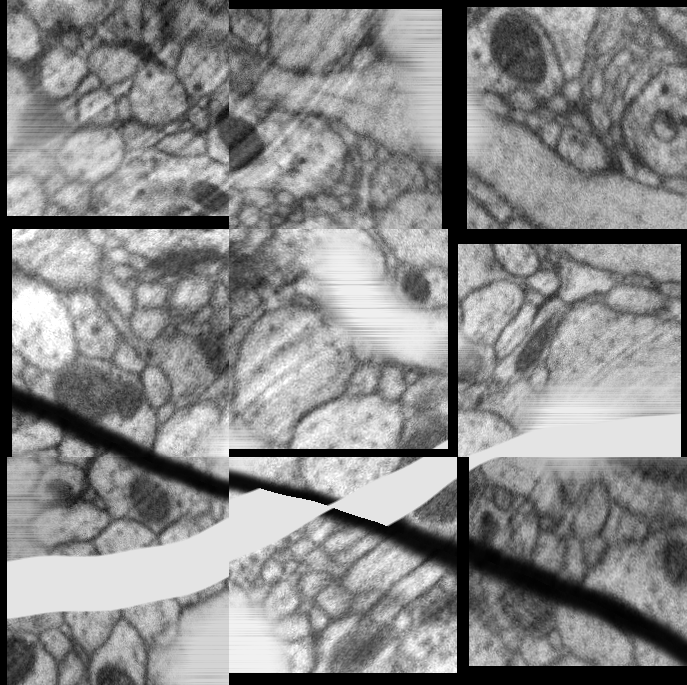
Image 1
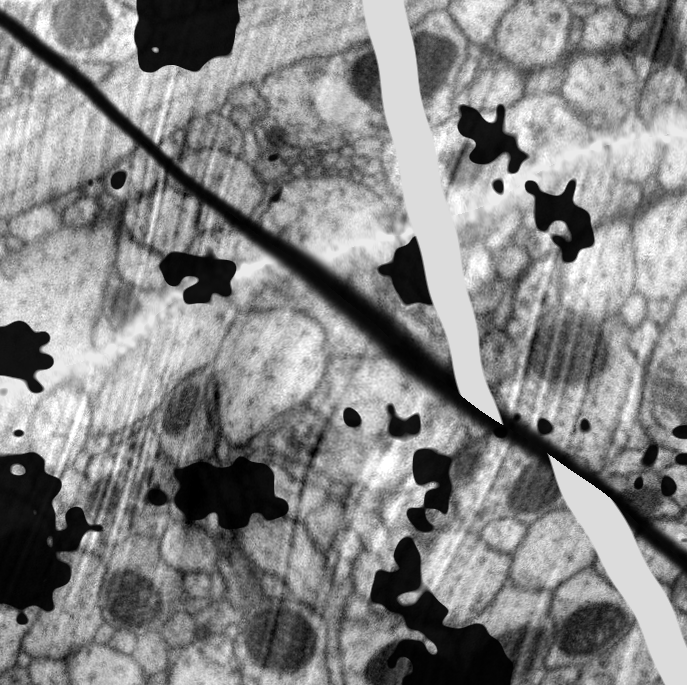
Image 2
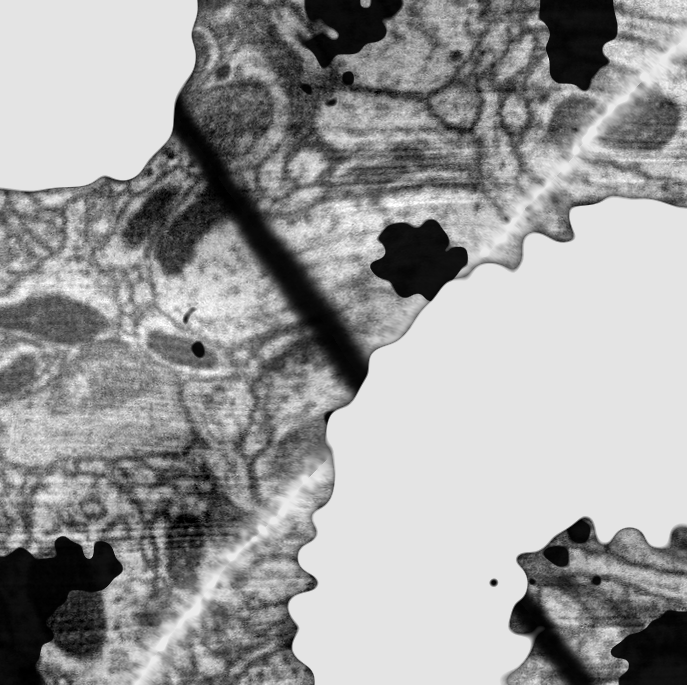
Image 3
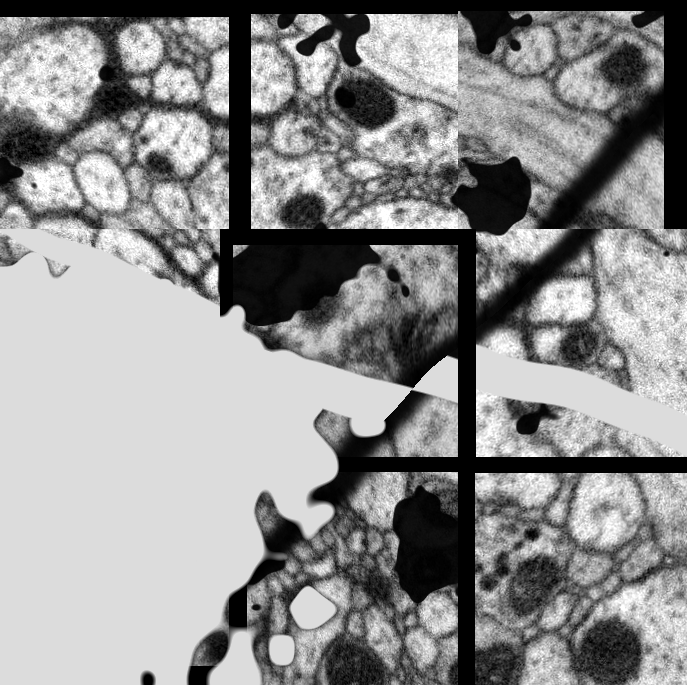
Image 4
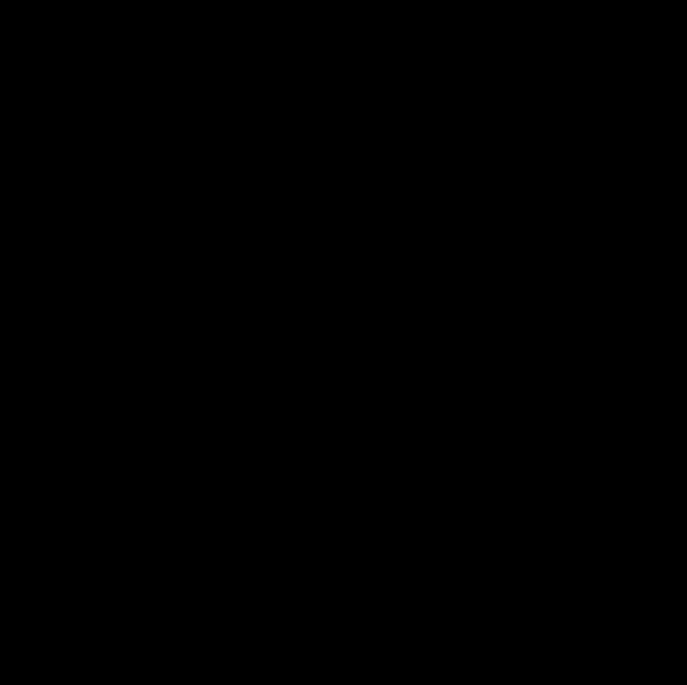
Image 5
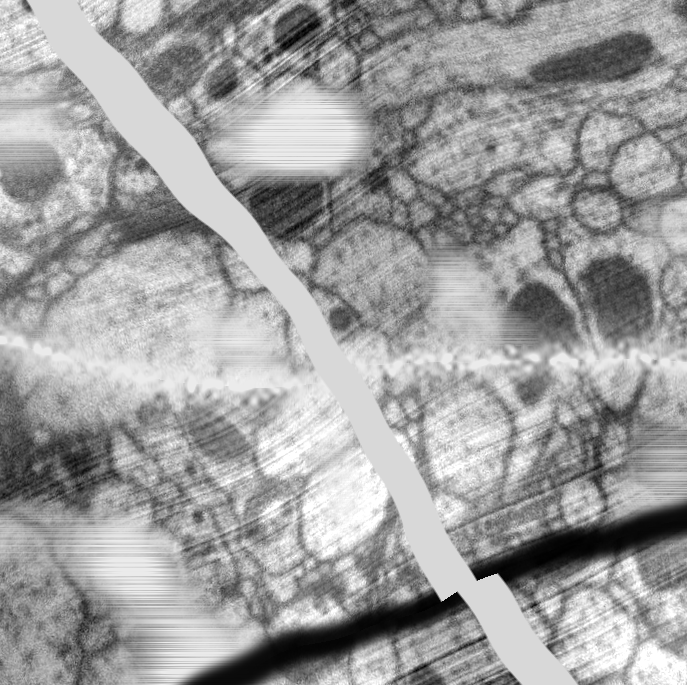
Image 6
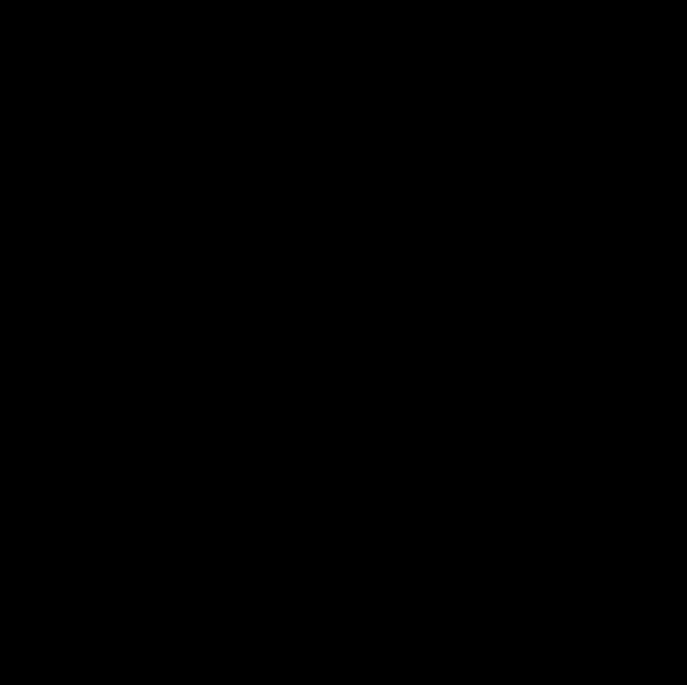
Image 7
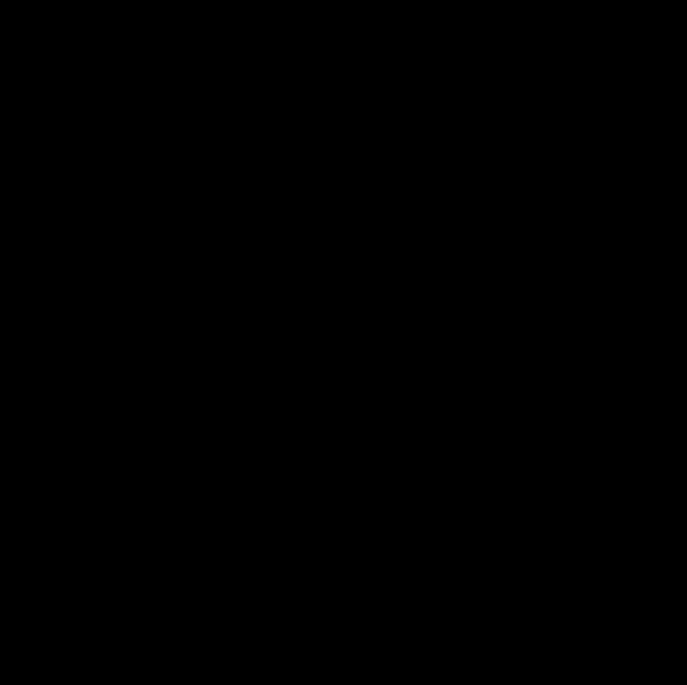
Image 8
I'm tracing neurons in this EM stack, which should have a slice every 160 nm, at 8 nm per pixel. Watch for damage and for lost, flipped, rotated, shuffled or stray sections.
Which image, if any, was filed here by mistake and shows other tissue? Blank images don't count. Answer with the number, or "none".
3

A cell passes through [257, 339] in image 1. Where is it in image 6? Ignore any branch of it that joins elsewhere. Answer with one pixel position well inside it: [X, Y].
[465, 435]

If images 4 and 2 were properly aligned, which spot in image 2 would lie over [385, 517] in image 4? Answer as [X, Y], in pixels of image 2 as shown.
[231, 430]

